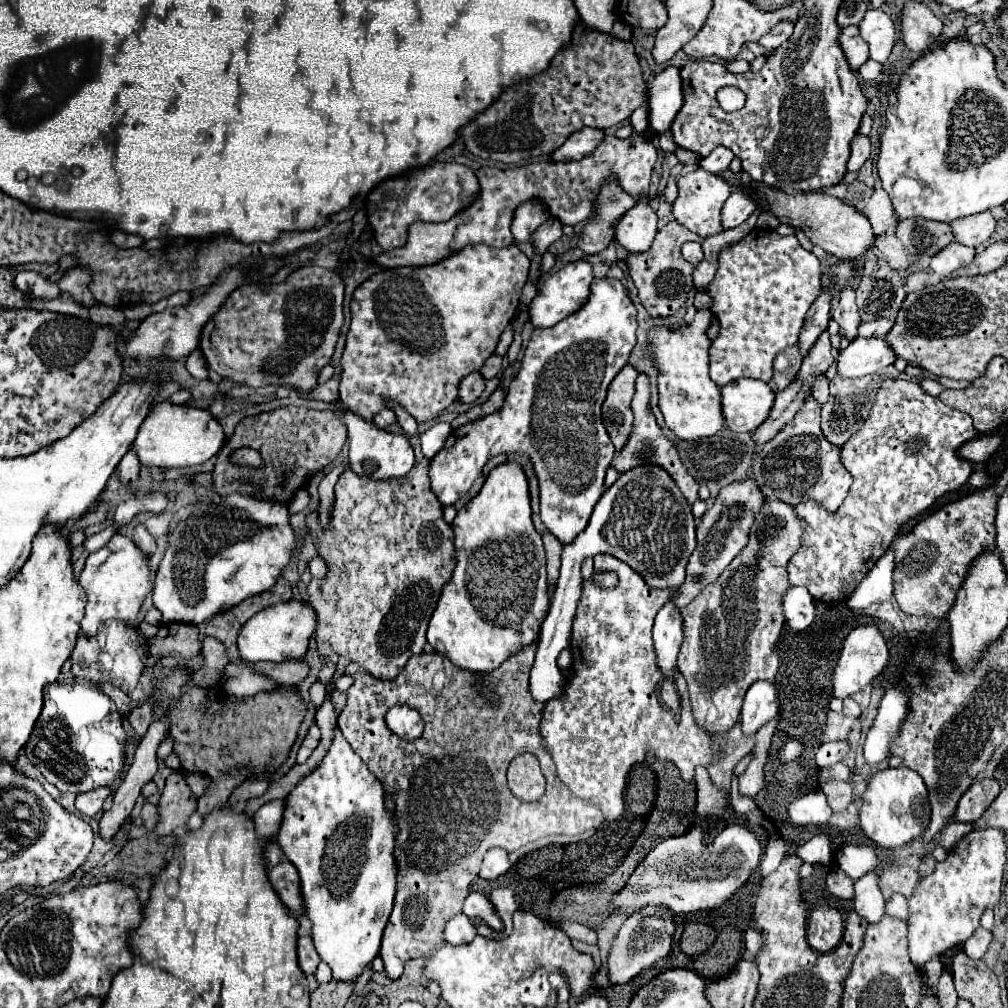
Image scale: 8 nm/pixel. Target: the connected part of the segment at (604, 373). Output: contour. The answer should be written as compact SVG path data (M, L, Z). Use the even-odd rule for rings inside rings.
M611 277L595 279L591 285L589 301L579 311L559 321L559 325L553 325L549 329L535 329L525 349L521 371L509 385L505 405L499 411L453 431L445 441L443 449L431 459L429 477L431 489L437 499L445 507L455 505L481 477L481 471L491 457L521 453L531 459L539 479L541 521L555 537L559 537L561 543L571 543L585 529L593 505L605 491L605 471L611 465L615 449L601 421L601 405L605 401L609 383L629 361L629 353L637 343L635 331L637 309L631 303L627 289L621 285L621 281Z

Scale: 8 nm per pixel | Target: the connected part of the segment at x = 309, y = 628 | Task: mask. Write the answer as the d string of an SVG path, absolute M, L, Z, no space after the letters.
M289 601L289 603L277 603L273 607L263 609L255 617L251 617L237 639L239 655L245 661L291 661L291 659L303 659L309 647L309 639L315 631L315 611L309 603Z

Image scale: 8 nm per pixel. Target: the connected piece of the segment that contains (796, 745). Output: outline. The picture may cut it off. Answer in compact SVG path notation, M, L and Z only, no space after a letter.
M789 737L779 749L777 749L777 759L779 763L791 763L791 761L797 761L803 753L805 745L799 737Z

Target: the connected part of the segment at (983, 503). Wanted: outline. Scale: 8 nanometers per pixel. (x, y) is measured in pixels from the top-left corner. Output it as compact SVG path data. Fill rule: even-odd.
M993 487L977 489L921 519L909 533L893 541L893 587L899 607L909 615L945 617L955 603L971 563L985 551L995 551L995 513L999 495Z

